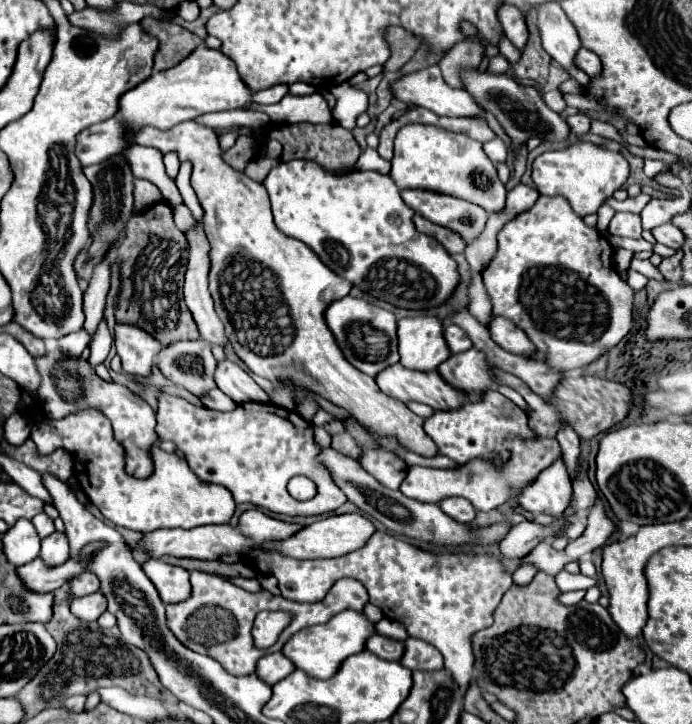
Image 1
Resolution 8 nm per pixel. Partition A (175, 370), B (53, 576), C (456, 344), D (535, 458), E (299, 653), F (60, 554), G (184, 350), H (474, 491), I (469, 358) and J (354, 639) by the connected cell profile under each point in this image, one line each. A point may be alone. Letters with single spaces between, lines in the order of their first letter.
A G
B
C
D H
E J
F
I

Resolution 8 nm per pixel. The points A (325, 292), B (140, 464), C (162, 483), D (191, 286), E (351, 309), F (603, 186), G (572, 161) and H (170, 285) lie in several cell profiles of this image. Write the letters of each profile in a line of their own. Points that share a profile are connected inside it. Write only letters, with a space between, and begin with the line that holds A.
A
B
C
D
E
F G
H

